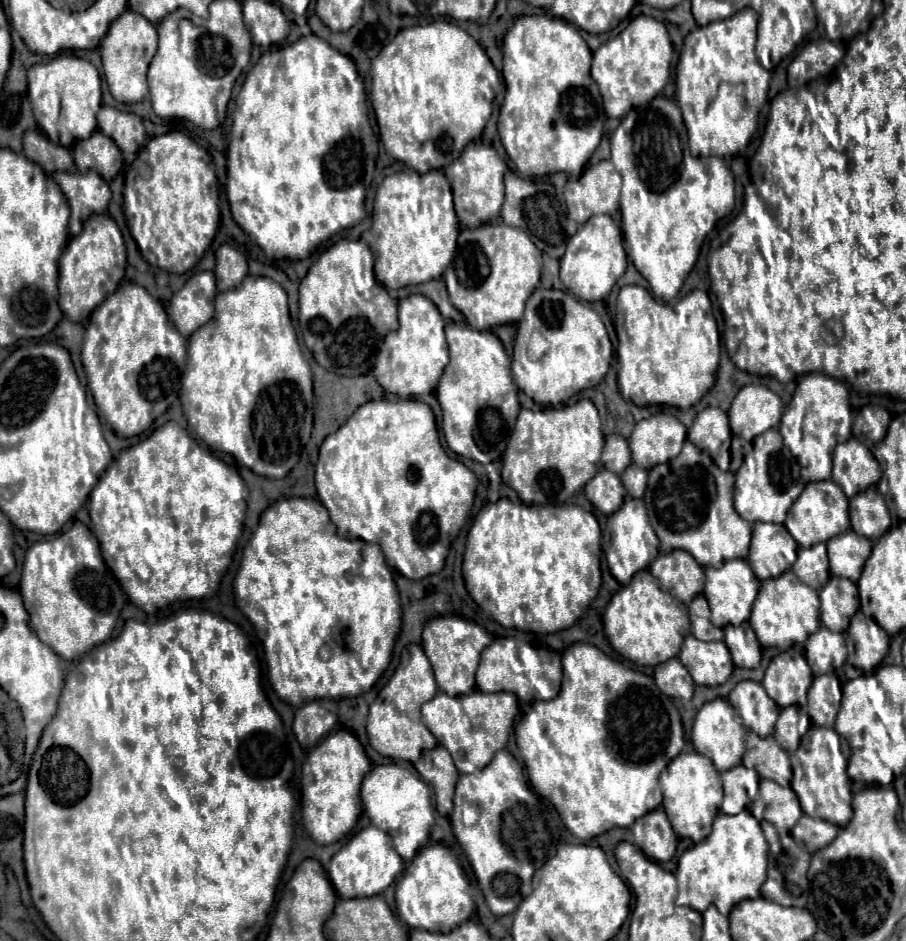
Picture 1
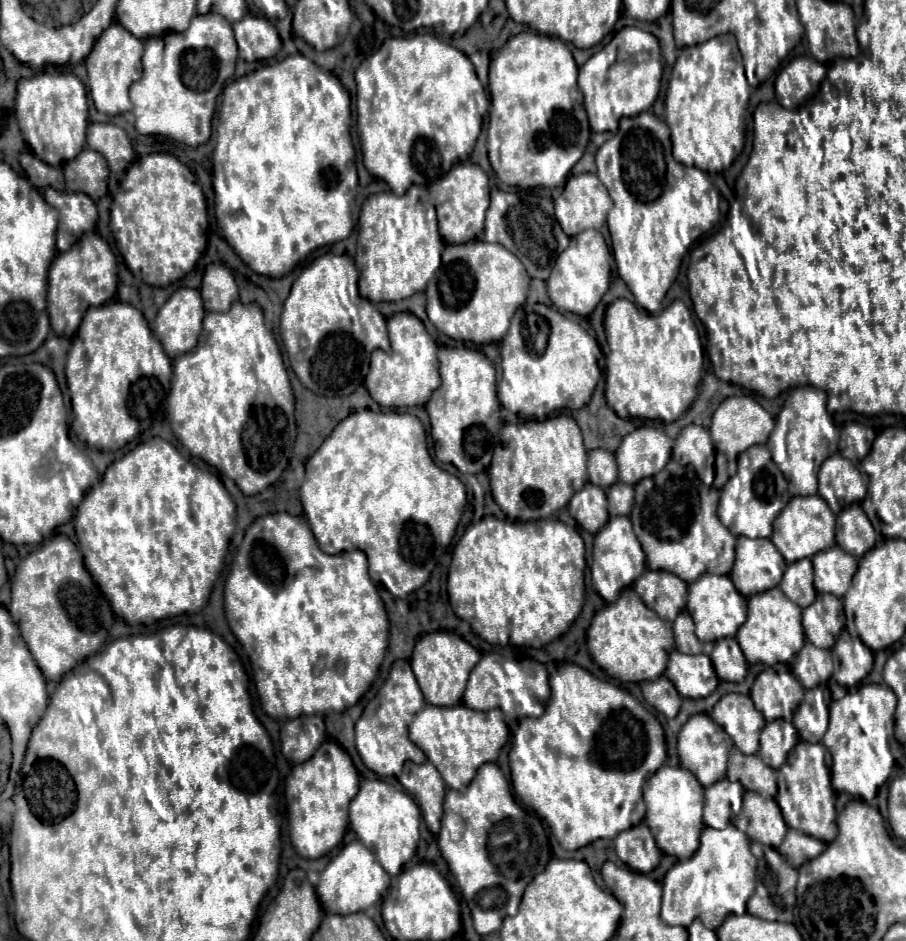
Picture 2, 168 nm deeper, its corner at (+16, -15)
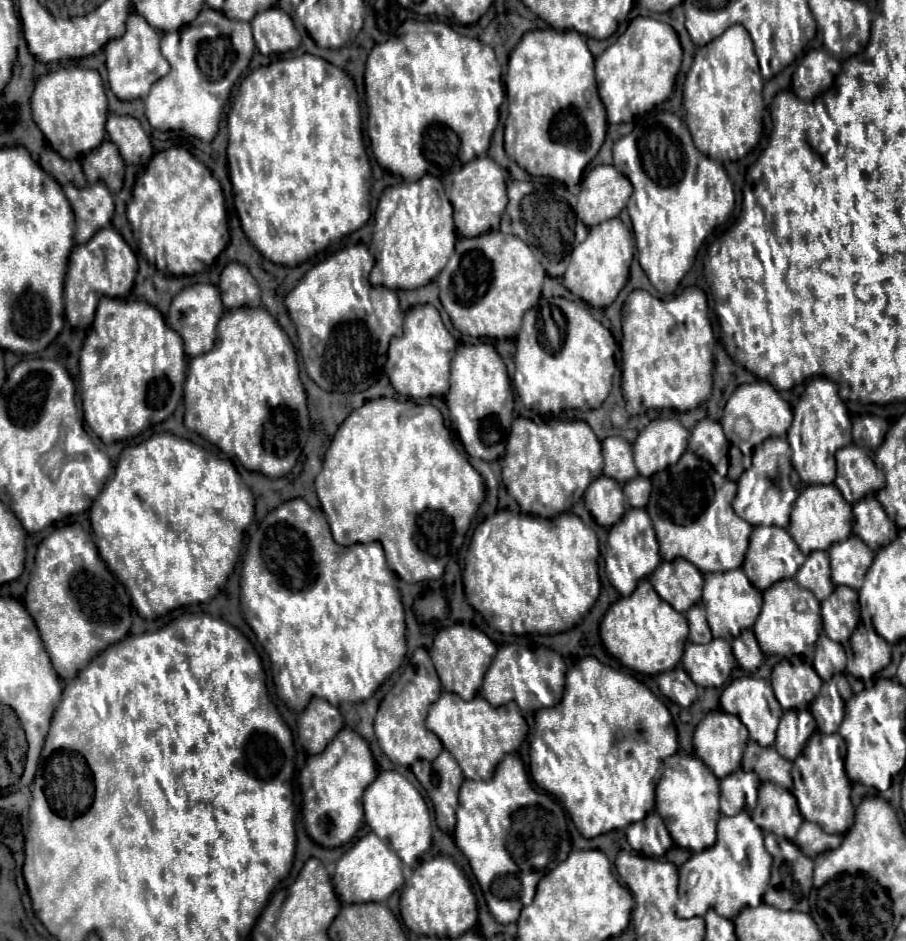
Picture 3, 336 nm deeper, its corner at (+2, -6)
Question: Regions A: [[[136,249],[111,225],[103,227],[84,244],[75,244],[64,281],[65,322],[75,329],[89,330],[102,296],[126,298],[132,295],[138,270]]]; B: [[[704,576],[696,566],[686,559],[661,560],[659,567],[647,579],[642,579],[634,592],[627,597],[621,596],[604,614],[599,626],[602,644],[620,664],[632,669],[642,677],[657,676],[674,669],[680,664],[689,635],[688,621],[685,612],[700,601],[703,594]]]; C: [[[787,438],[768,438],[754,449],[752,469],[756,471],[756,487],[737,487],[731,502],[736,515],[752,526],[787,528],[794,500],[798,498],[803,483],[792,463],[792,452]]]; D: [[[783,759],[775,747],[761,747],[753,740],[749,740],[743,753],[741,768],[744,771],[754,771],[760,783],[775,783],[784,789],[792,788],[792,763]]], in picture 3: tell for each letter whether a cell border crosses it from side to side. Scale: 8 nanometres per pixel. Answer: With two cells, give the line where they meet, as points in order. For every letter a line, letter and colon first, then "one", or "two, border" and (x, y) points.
A: one
B: two, border (648, 579), (651, 586), (665, 600), (676, 610), (684, 614)
C: one
D: one

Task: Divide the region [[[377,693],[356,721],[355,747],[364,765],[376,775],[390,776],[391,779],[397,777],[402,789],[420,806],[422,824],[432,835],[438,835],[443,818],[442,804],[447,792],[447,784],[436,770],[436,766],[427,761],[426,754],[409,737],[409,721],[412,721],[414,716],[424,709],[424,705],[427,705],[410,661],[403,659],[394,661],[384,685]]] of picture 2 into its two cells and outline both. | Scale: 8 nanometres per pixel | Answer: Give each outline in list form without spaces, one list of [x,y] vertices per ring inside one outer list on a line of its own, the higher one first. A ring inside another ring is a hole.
[[[398,659],[392,663],[389,675],[378,694],[363,709],[364,712],[356,721],[355,741],[358,753],[364,765],[376,775],[399,777],[405,762],[424,764],[427,756],[409,737],[408,725],[427,702],[419,689],[409,660]]]
[[[407,761],[397,779],[402,789],[420,806],[422,824],[432,835],[438,835],[447,784],[436,770],[436,766],[430,761],[424,764]]]

